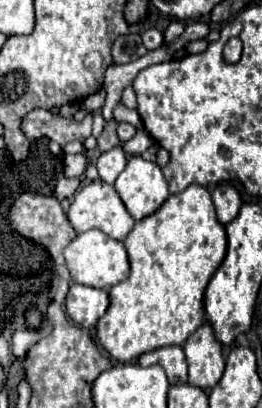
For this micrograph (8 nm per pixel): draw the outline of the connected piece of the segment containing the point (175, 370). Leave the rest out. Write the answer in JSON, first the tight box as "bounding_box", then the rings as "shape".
{"bounding_box":[138,346,188,386],"shape":[[[164,346],[152,352],[146,352],[140,356],[138,360],[140,366],[152,366],[152,364],[160,364],[168,376],[168,382],[172,386],[176,384],[184,384],[188,378],[188,368],[186,368],[186,360],[184,360],[184,352],[182,346]]]}

